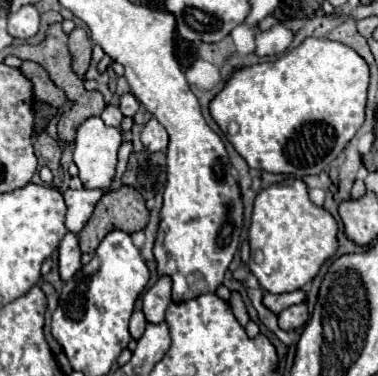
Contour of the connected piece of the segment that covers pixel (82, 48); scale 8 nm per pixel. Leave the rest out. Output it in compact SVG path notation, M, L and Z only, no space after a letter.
M76 27L70 33L70 55L72 55L72 69L78 77L84 77L88 65L90 65L90 39L88 33L82 27Z

